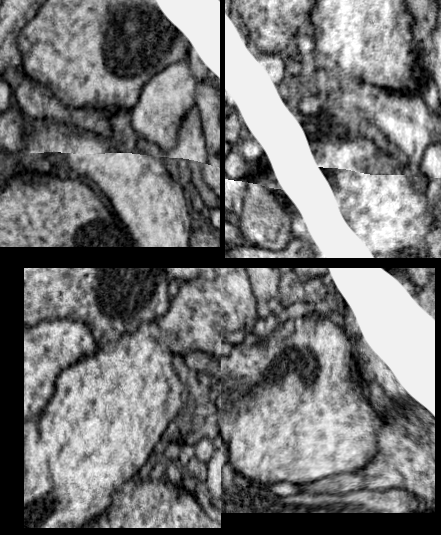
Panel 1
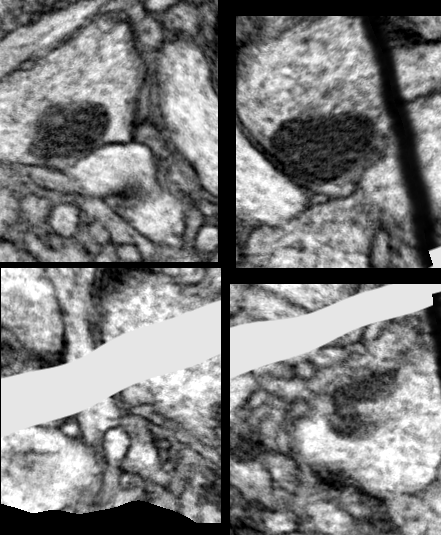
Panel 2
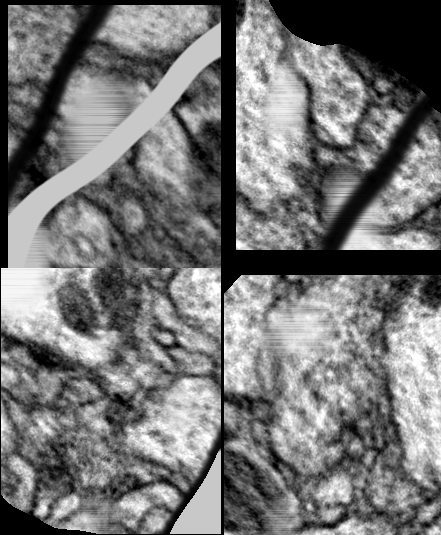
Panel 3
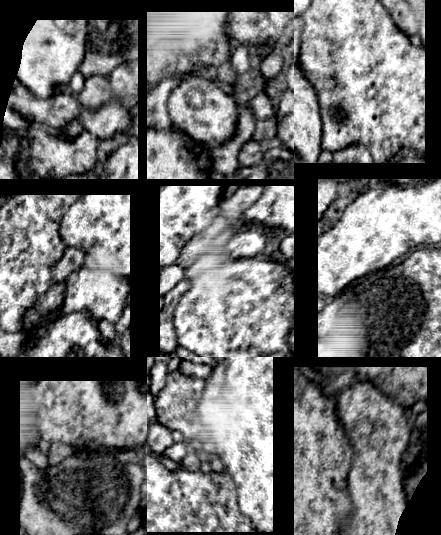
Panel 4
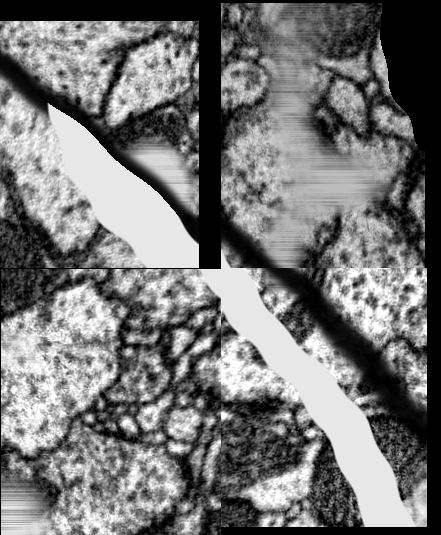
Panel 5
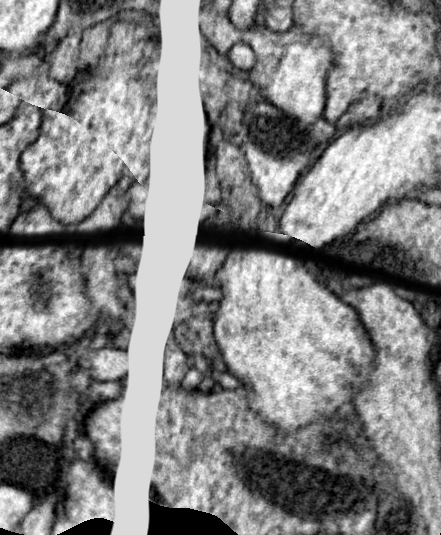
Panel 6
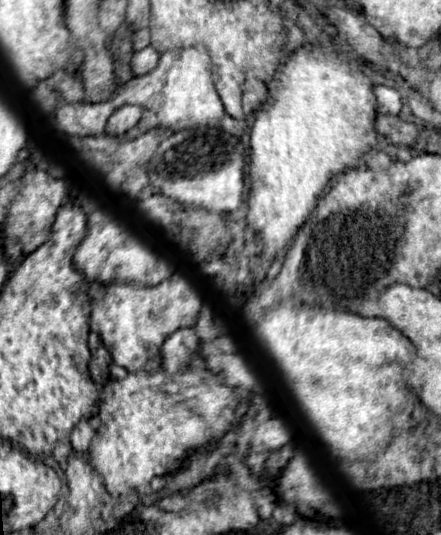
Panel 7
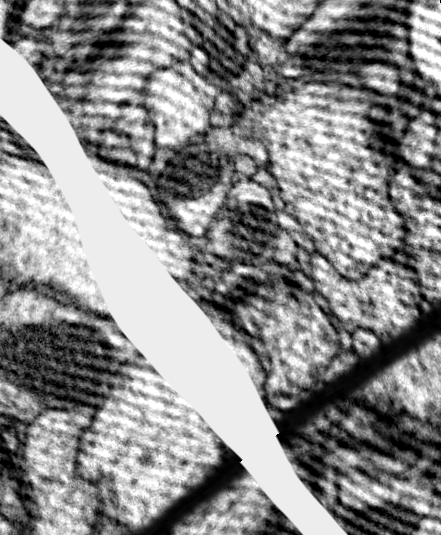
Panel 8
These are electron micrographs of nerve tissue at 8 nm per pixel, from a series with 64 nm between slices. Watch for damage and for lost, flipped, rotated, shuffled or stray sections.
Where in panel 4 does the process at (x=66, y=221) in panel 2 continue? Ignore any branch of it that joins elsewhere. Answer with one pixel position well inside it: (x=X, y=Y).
(x=261, y=107)

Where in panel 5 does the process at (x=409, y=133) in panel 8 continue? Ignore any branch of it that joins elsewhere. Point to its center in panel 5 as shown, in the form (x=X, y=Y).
(x=378, y=160)

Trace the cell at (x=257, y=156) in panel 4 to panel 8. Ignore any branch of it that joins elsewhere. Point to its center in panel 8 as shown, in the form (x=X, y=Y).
(x=244, y=165)

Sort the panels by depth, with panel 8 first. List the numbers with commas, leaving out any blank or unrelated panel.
8, 7, 6, 5, 4, 3, 2, 1

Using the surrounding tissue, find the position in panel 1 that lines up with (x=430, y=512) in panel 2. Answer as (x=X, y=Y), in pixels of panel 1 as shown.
(x=403, y=471)

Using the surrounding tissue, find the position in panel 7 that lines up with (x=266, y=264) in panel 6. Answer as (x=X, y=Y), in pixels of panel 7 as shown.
(x=275, y=340)

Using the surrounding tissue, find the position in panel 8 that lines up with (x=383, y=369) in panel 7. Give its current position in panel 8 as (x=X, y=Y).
(x=106, y=483)

